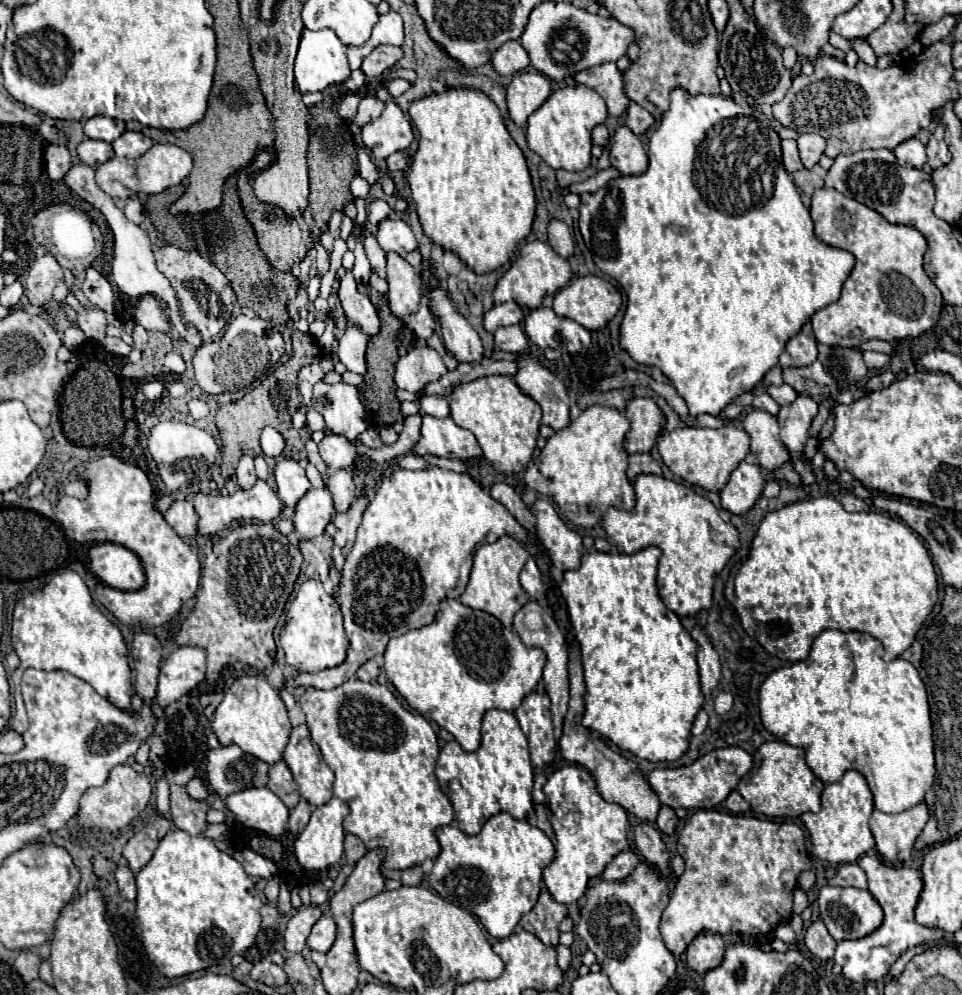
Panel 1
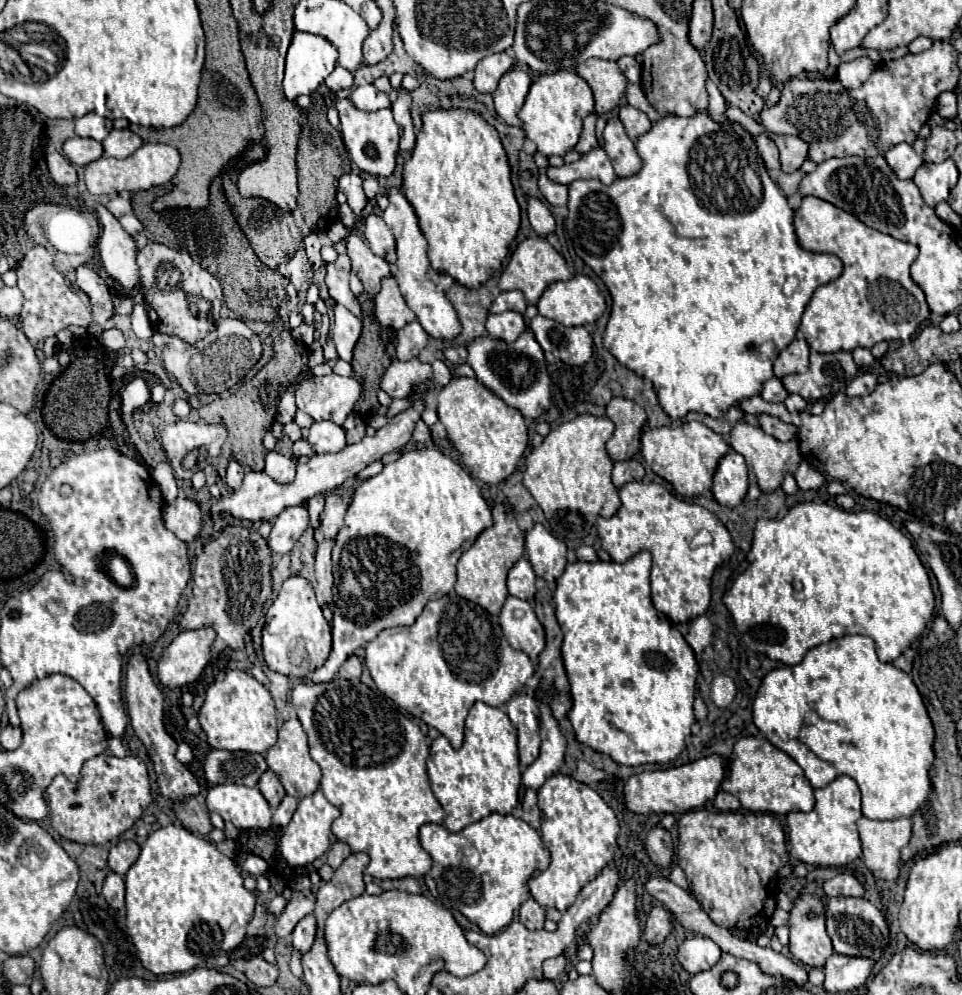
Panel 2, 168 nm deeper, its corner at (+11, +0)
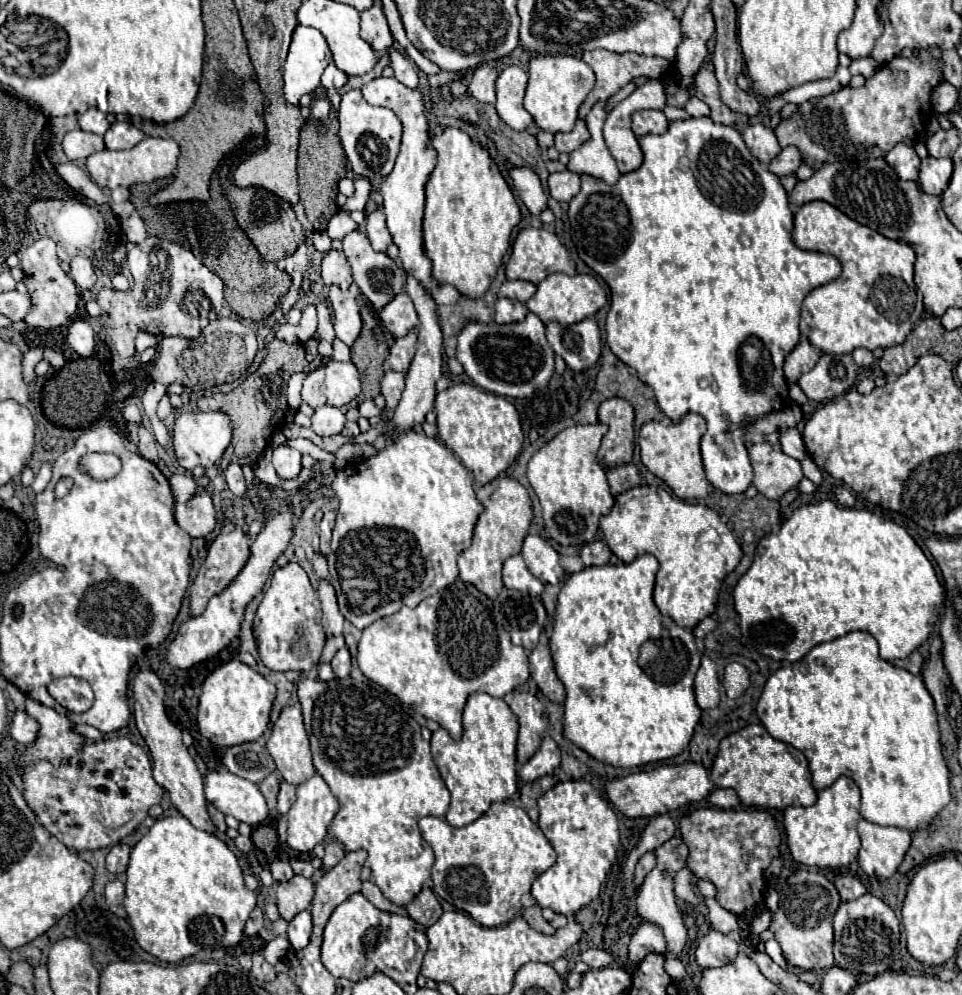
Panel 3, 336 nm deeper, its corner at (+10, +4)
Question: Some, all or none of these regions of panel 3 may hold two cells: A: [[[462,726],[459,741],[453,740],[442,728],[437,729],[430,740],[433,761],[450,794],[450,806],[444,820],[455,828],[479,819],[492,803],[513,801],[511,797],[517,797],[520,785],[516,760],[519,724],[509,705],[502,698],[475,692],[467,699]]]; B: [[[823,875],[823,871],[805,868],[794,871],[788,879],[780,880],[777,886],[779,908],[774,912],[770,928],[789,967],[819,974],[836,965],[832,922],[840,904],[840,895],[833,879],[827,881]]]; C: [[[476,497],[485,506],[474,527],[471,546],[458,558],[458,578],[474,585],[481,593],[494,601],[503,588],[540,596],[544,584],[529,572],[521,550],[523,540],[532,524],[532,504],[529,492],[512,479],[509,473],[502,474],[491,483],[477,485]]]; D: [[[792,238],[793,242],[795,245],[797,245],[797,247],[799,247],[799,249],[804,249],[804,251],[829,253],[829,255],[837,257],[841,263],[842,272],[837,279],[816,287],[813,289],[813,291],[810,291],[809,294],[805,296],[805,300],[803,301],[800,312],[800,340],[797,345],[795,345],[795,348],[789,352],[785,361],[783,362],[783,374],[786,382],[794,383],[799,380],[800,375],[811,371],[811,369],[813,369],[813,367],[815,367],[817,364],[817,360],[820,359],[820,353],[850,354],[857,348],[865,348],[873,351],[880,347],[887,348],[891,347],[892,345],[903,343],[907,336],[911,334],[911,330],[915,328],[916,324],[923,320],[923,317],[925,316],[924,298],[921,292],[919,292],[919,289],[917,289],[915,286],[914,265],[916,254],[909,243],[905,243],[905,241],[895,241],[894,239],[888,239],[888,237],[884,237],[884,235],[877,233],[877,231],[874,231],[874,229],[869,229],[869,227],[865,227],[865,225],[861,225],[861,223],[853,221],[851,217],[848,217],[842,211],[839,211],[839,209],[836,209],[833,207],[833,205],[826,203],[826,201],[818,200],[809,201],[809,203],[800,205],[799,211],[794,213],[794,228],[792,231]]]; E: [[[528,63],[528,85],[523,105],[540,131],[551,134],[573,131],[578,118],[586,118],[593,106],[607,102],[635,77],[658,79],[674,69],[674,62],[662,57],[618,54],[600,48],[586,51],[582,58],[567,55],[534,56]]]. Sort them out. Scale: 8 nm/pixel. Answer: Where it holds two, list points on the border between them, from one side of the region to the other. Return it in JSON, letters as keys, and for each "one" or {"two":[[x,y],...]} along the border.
{"A":"one","B":"one","C":{"two":[[520,554],[510,556],[502,564],[501,580],[504,587]]},"D":{"two":[[801,335],[804,335],[819,353]]},"E":{"two":[[582,58],[594,74],[595,81],[586,99],[578,109],[578,117]]}}

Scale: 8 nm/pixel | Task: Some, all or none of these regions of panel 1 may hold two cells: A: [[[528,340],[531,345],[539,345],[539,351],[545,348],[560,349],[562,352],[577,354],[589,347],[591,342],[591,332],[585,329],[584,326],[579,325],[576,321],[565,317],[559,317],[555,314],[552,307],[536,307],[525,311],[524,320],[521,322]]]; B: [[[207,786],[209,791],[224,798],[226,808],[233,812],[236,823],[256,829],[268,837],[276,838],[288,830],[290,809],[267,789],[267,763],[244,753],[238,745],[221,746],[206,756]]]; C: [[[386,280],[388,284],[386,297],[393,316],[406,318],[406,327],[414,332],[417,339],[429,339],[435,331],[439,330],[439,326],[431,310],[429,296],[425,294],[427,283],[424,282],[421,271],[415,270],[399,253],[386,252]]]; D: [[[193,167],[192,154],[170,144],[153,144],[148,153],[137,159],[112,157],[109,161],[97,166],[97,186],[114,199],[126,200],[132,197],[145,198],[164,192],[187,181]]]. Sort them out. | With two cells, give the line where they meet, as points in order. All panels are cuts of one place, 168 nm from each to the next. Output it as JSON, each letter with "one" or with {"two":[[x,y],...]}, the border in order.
{"A":"one","B":{"two":[[266,786],[250,786],[223,797]]},"C":{"two":[[424,292],[419,299],[418,306],[407,318]]},"D":"one"}

